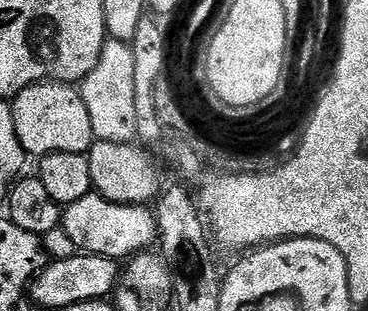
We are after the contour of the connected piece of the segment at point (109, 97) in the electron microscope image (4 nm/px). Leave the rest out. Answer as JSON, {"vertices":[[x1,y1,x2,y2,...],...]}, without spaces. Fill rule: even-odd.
{"vertices":[[108,39,103,45,101,59,97,59,97,67,93,67,93,71,89,71,89,75,83,78,78,90,85,99,85,108,89,111,89,123,93,123,96,141,130,145,136,140,137,99,133,95,133,51,128,42]]}

